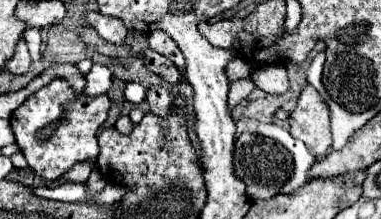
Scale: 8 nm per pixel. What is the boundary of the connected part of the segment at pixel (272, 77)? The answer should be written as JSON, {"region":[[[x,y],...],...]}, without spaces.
{"region":[[[268,65],[264,69],[258,69],[252,73],[252,81],[258,89],[272,93],[272,95],[280,95],[288,91],[288,75],[286,75],[286,67],[280,65]]]}

